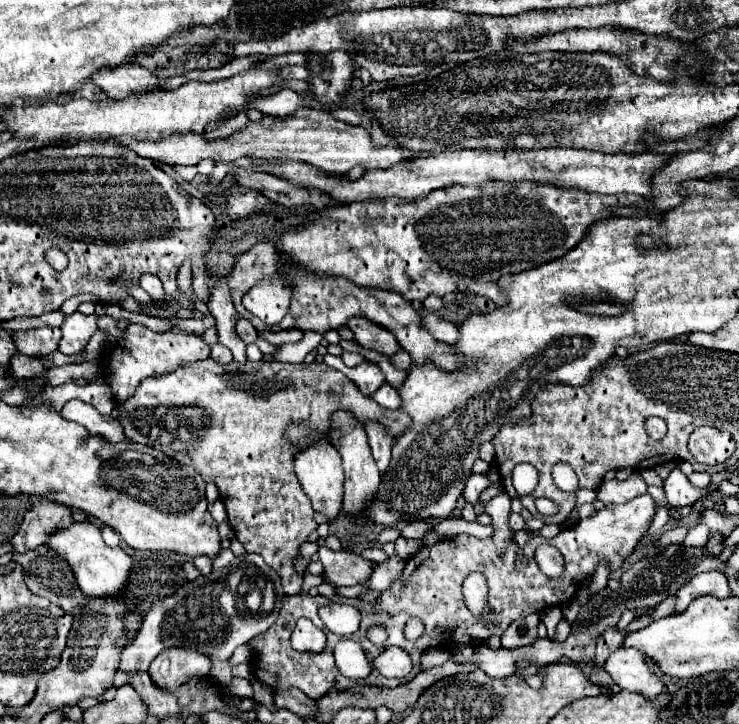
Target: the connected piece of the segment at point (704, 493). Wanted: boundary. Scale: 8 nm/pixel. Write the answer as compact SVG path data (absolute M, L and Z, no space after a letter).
M677 468L671 470L671 474L667 476L663 482L663 490L665 490L665 506L667 508L685 508L685 506L693 506L695 502L707 498L713 488L697 488L689 482L689 478Z

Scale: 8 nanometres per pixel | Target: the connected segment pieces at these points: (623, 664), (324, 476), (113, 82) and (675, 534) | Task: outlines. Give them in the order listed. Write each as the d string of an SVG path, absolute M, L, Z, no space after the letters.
M619 648L609 656L605 670L619 688L641 694L647 700L655 700L663 690L667 690L667 684L649 670L645 656L631 648Z
M319 440L315 446L303 448L295 456L295 472L297 478L313 502L313 510L317 514L323 514L327 522L333 522L341 514L341 504L343 504L343 466L341 466L341 456L329 440Z
M123 62L117 66L105 66L95 70L91 76L93 84L99 86L109 98L127 98L131 94L143 94L143 92L157 92L153 84L157 78L141 68L135 62Z
M677 526L677 528L673 528L673 530L663 532L663 538L661 538L661 542L659 542L659 548L669 546L669 544L681 544L683 538L685 538L685 534L687 534L687 528L685 528L685 526Z

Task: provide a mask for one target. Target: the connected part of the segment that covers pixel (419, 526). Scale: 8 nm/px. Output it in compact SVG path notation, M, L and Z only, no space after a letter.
M417 520L417 522L411 522L409 526L405 526L403 530L403 536L405 538L423 538L427 532L433 532L433 522L427 522L427 520Z

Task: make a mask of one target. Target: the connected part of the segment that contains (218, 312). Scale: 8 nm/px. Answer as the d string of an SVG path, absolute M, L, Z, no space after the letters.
M217 284L209 290L209 298L207 298L207 306L211 316L217 320L217 330L219 330L219 342L225 344L227 348L231 348L233 358L237 362L247 362L245 356L245 344L237 338L235 334L235 322L237 322L237 310L233 306L231 300L231 290L227 288L227 284Z

